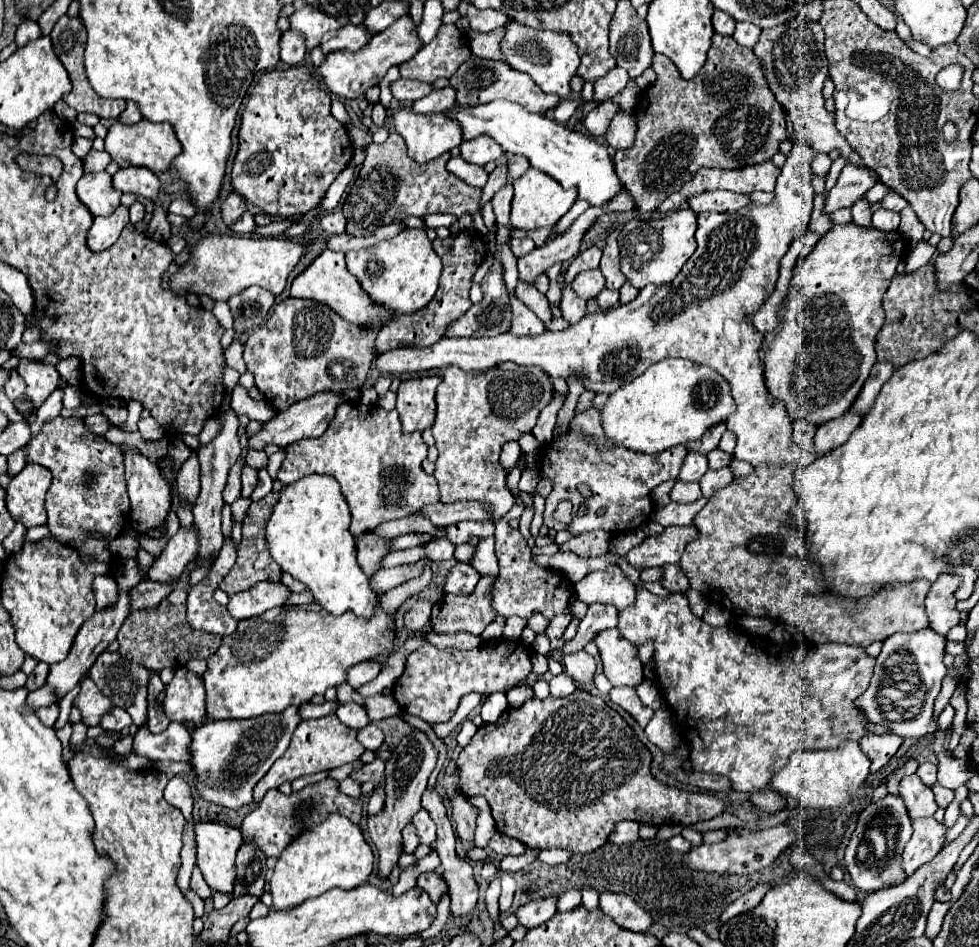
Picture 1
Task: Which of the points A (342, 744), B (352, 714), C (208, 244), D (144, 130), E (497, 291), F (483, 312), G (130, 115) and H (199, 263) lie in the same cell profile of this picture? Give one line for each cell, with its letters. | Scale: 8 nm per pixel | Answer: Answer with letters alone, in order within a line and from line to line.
A
B
C H
D
E F
G

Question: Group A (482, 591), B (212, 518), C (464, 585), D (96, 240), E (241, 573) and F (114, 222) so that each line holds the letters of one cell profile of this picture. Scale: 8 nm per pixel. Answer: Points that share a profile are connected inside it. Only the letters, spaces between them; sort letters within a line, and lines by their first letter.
A
B
C
D F
E

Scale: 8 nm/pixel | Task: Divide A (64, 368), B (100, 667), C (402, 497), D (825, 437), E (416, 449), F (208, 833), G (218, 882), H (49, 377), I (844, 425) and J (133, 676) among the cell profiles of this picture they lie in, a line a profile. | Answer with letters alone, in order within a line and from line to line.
A
B J
C E
D I
F G
H

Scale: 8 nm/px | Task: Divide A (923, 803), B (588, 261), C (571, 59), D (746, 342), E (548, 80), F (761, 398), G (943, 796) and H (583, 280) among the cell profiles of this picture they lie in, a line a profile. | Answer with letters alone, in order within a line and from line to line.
A
B
C E
D F
G
H

